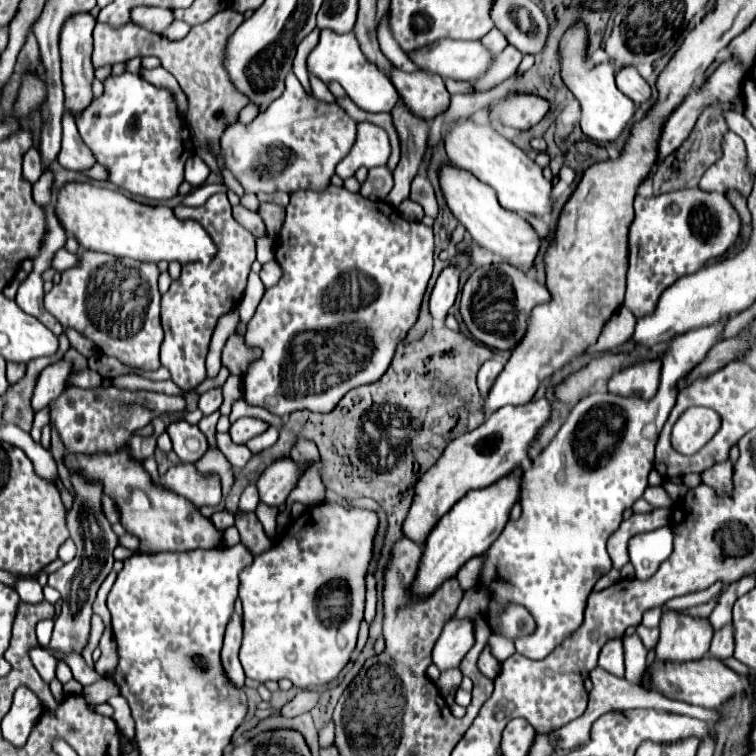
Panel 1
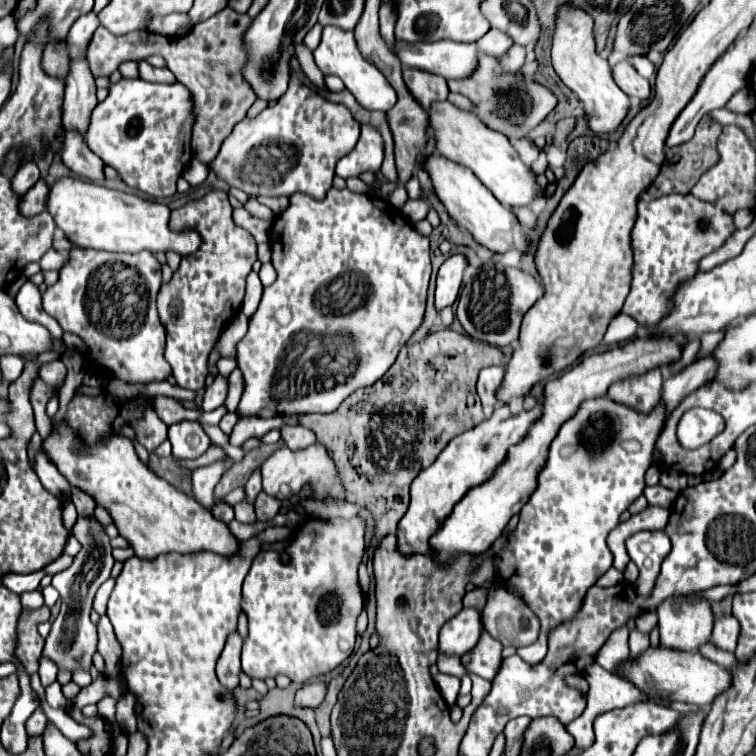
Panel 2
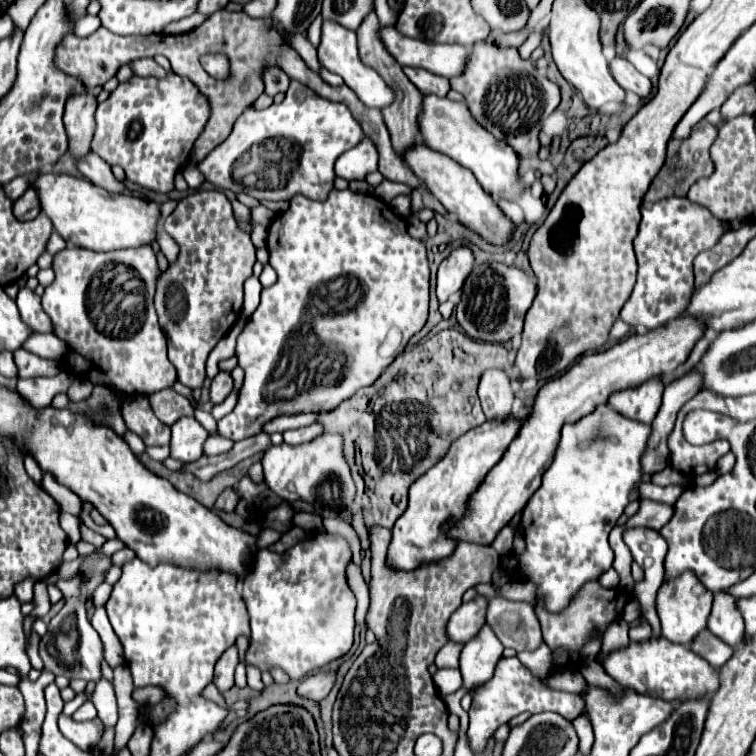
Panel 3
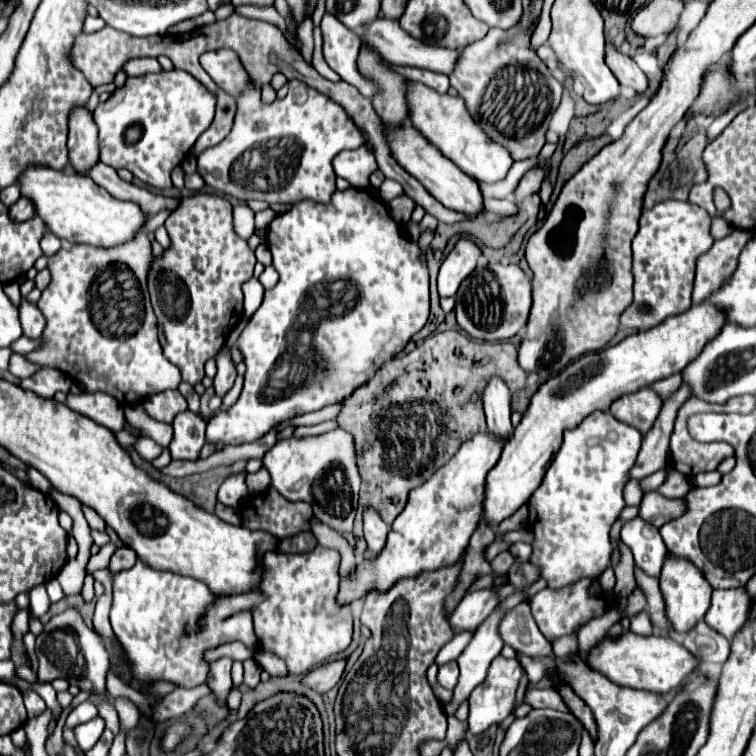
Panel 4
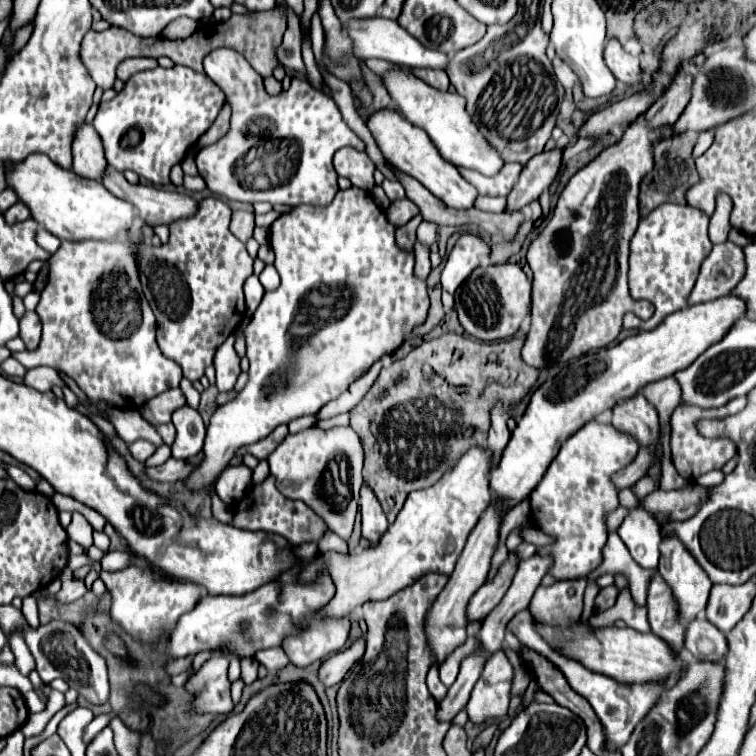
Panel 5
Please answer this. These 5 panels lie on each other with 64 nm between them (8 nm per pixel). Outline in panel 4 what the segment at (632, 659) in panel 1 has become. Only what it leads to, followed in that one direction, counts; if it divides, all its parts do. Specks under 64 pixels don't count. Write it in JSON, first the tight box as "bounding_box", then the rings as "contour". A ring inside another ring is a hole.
{"bounding_box":[629,612,652,636],"contour":[[[640,612],[640,614],[636,614],[634,618],[629,620],[629,630],[634,634],[640,634],[640,636],[650,636],[652,634],[652,622],[650,622],[650,616],[646,612]]]}

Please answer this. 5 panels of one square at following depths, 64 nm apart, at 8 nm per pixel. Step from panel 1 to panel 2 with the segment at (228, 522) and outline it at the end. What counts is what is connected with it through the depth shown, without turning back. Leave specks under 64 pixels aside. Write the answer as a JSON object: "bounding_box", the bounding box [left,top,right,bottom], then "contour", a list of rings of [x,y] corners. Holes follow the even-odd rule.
{"bounding_box":[212,504,234,524],"contour":[[[214,504],[212,516],[214,516],[216,520],[222,520],[222,522],[228,524],[228,522],[234,520],[234,510],[232,510],[232,506],[228,506],[228,504]]]}

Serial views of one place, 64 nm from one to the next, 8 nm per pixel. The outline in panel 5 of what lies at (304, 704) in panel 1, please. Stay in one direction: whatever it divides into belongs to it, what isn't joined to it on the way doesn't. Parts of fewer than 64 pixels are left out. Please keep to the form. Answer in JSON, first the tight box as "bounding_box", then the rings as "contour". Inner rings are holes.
{"bounding_box":[318,638,364,688],"contour":[[[364,638],[356,640],[348,650],[342,650],[342,652],[330,656],[328,660],[324,660],[322,666],[320,666],[320,670],[318,670],[320,682],[326,688],[342,682],[342,678],[346,676],[346,672],[352,668],[352,664],[356,660],[360,660],[362,654],[364,654]]]}

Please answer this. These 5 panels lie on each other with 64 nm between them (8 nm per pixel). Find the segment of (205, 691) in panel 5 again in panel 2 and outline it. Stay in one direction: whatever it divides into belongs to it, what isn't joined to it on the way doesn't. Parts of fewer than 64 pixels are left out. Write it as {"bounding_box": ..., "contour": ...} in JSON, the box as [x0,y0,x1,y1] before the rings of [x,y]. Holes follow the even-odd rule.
{"bounding_box":[218,632,242,688],"contour":[[[232,632],[226,640],[226,646],[218,658],[218,680],[226,686],[226,688],[238,688],[240,686],[240,648],[242,648],[242,636],[236,632]]]}

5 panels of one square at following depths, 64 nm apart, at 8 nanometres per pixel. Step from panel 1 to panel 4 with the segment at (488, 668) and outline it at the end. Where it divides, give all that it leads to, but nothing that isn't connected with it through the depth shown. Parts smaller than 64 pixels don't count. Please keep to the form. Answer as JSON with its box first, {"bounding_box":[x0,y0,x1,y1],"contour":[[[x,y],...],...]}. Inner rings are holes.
{"bounding_box":[444,612,502,716],"contour":[[[492,612],[484,624],[474,632],[470,644],[464,648],[464,652],[458,656],[458,666],[460,666],[460,680],[458,686],[454,688],[454,700],[452,704],[446,704],[444,710],[448,716],[452,716],[462,700],[470,696],[470,692],[482,684],[488,676],[488,668],[492,660],[500,654],[502,642],[496,632],[500,622],[500,612]]]}

